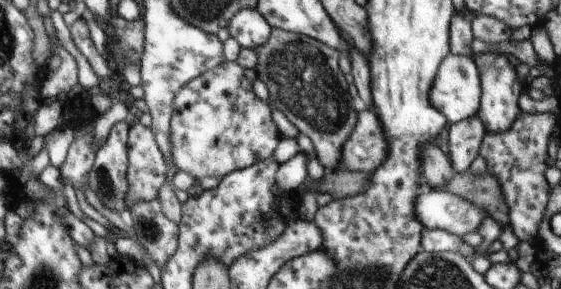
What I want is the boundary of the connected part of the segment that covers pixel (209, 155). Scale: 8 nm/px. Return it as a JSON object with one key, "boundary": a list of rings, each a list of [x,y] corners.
{"boundary":[[[237,61],[218,64],[190,80],[173,99],[170,120],[172,161],[179,171],[192,174],[197,182],[207,176],[221,179],[273,156],[281,132],[271,107],[252,91],[253,82],[245,77]]]}

